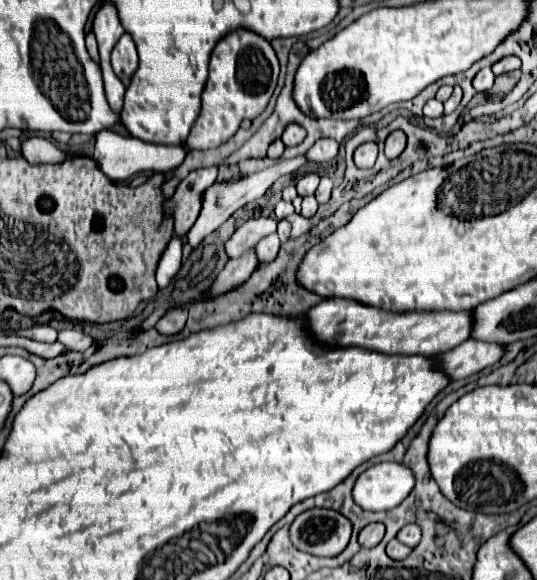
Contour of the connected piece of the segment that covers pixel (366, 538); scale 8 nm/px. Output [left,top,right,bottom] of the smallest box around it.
[360,524,386,548]

